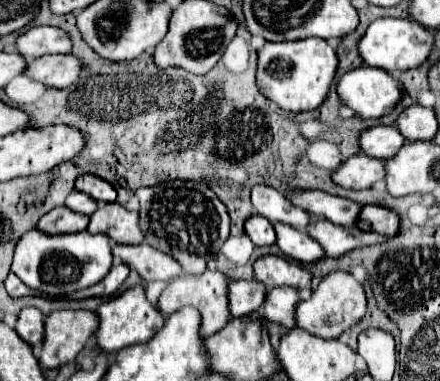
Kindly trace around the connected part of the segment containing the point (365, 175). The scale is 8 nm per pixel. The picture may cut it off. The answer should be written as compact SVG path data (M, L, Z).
M355 154L345 160L335 172L333 182L339 186L373 186L375 182L383 180L385 176L385 162L379 158L371 158L367 154Z

